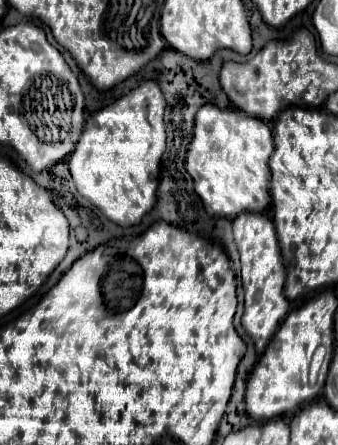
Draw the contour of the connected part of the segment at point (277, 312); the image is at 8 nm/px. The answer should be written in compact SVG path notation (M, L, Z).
M244 211L234 219L234 241L242 261L242 287L246 293L246 307L242 315L242 325L246 333L252 337L258 353L264 351L270 337L276 333L278 325L286 317L290 303L284 297L284 263L274 231L274 223L264 213Z

